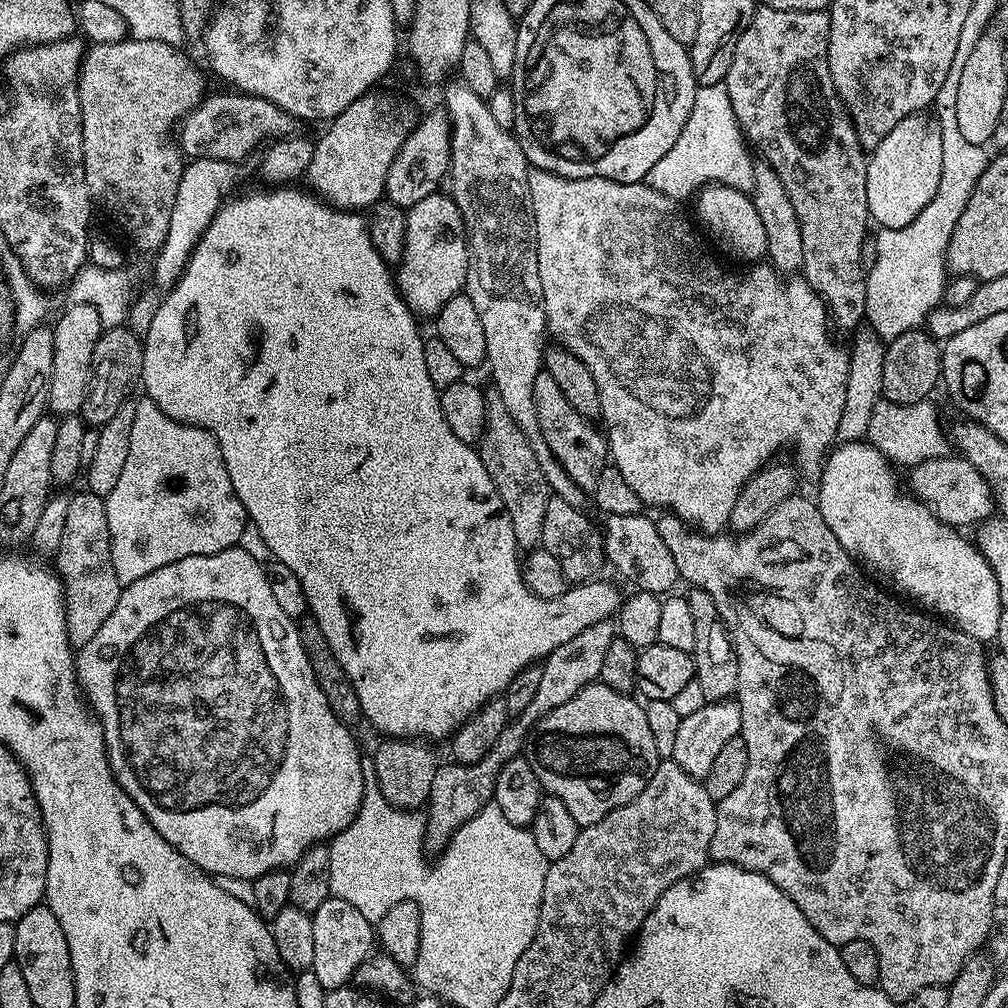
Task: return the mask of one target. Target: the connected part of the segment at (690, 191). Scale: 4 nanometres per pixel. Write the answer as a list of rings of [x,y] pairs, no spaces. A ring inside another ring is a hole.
[[[699,86],[694,94],[694,106],[690,110],[688,125],[682,130],[682,134],[678,134],[678,142],[674,142],[674,146],[670,146],[670,150],[666,150],[666,154],[662,154],[658,162],[654,162],[646,182],[677,202],[684,202],[687,196],[688,199],[695,197],[696,193],[708,184],[721,184],[739,192],[751,193],[754,186],[754,158],[751,158],[748,152],[750,153],[750,148],[740,130],[740,123],[736,120],[734,106],[730,106],[730,94],[726,86]]]

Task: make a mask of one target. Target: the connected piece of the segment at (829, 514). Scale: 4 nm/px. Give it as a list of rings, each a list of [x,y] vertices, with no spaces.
[[[844,442],[833,447],[820,470],[820,489],[814,493],[814,499],[820,507],[826,526],[830,526],[834,538],[842,542],[842,546],[853,560],[863,565],[869,573],[877,572],[872,574],[881,581],[889,580],[901,597],[909,596],[904,598],[909,601],[917,600],[912,602],[919,605],[925,613],[970,634],[970,638],[981,642],[995,641],[998,634],[998,618],[1005,605],[1000,602],[994,570],[975,543],[969,537],[968,540],[964,537],[967,535],[941,522],[925,504],[921,504],[915,496],[905,491],[901,477],[899,480],[895,471],[897,472],[897,469],[892,461],[887,460],[873,444]]]

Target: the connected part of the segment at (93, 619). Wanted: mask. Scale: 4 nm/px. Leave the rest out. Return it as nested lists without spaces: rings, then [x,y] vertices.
[[[87,490],[71,493],[68,496],[68,509],[66,510],[66,526],[62,529],[62,542],[58,546],[54,557],[54,571],[64,586],[64,613],[66,614],[66,626],[68,627],[68,643],[73,649],[79,650],[98,634],[102,622],[110,618],[114,606],[118,606],[120,589],[118,574],[114,574],[114,562],[112,561],[112,547],[110,546],[110,526],[106,522],[105,497]]]

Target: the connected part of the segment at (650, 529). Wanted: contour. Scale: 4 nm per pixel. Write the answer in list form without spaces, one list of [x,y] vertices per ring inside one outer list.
[[[640,512],[632,514],[614,514],[608,516],[602,524],[604,537],[604,555],[609,565],[616,567],[620,576],[625,576],[632,588],[642,592],[668,594],[678,584],[680,575],[678,566],[674,566],[674,557],[666,547],[666,542],[658,535],[658,526],[653,517],[644,516]]]

